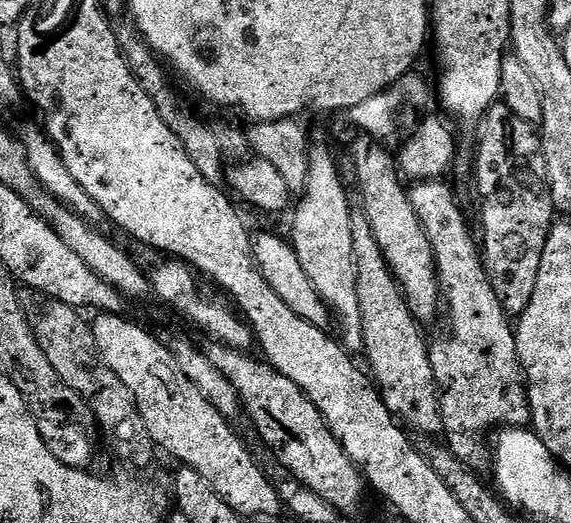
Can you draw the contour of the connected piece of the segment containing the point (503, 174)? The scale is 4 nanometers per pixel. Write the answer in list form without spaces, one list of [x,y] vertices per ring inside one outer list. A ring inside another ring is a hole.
[[[504,103],[492,105],[489,110],[485,112],[485,116],[481,118],[479,128],[481,128],[481,142],[477,145],[477,213],[481,216],[479,248],[485,263],[485,270],[489,273],[489,282],[495,291],[495,295],[499,299],[499,303],[505,308],[506,313],[519,315],[525,310],[527,303],[531,303],[531,295],[535,295],[535,279],[539,279],[539,263],[543,259],[543,247],[547,243],[549,230],[552,229],[555,224],[555,210],[553,200],[551,199],[549,184],[547,183],[547,163],[543,159],[541,134],[533,125],[523,119],[519,119],[519,115],[515,115],[515,111],[511,111],[511,107],[507,107]]]

